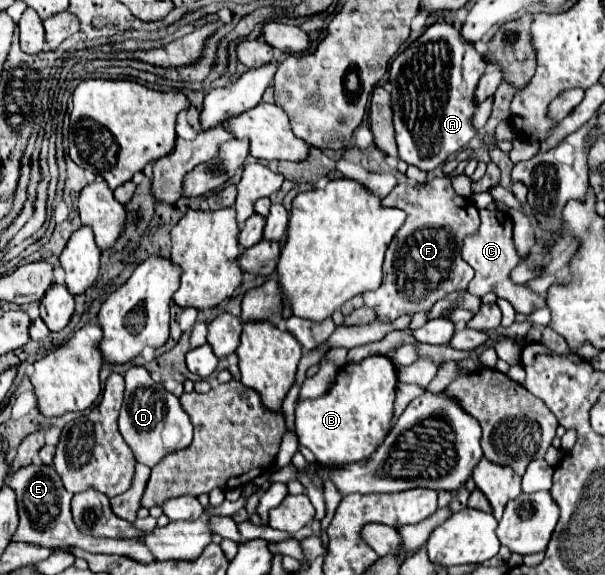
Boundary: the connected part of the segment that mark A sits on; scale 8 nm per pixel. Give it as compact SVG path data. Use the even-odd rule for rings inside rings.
M439 19L425 29L425 33L415 39L401 55L397 55L389 65L389 85L391 85L391 107L393 107L393 125L395 141L399 147L399 159L407 165L415 165L423 171L433 171L439 167L451 153L463 149L479 131L473 127L475 113L475 89L491 63L485 59L475 43L469 43L461 37L461 29L453 23Z

